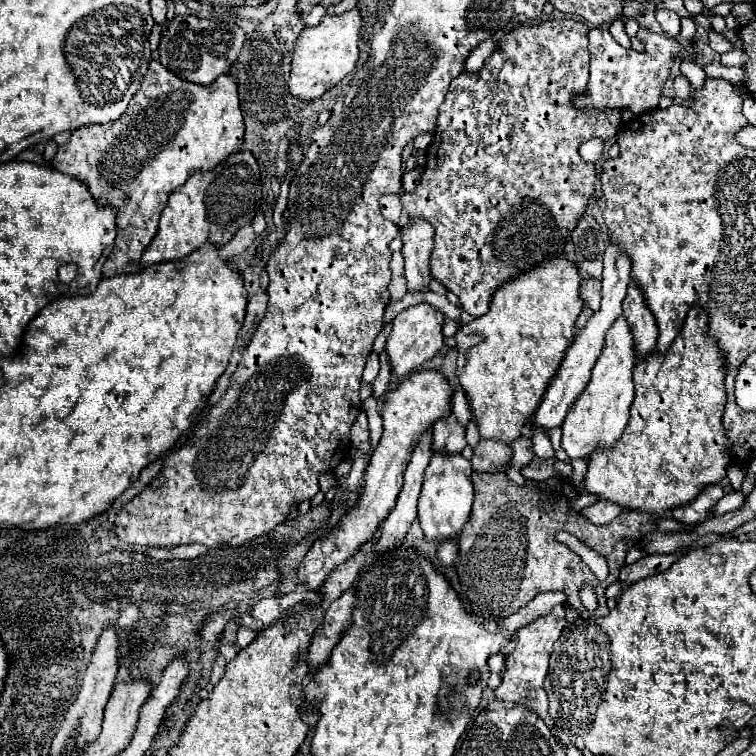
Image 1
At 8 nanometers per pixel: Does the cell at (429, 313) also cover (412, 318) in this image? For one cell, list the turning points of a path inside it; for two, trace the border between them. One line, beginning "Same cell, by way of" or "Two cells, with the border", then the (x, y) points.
Same cell, by way of (423, 318)

